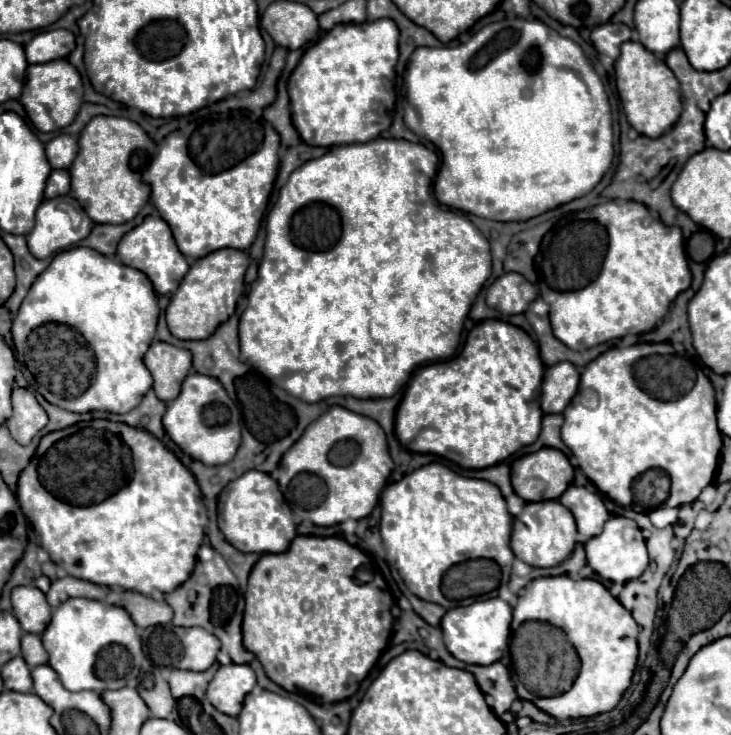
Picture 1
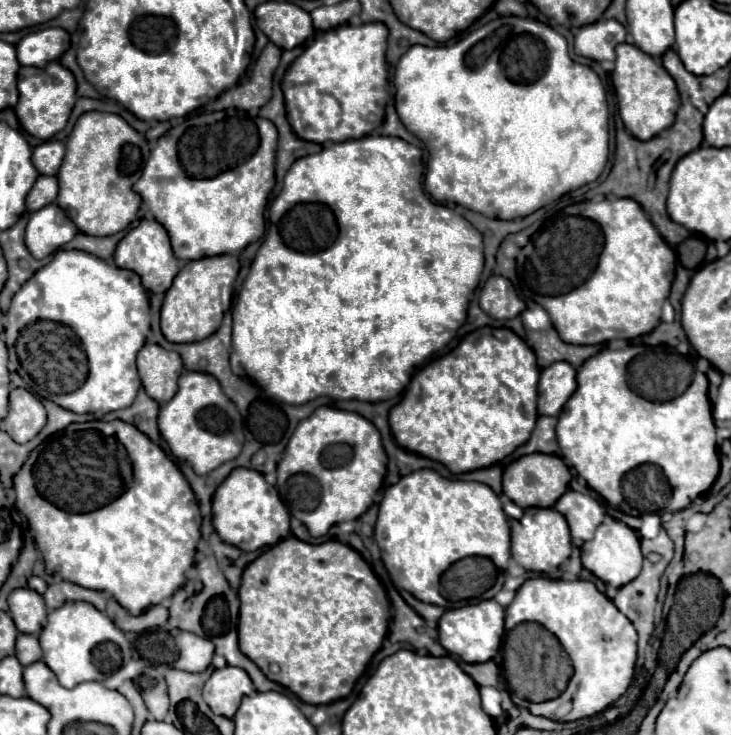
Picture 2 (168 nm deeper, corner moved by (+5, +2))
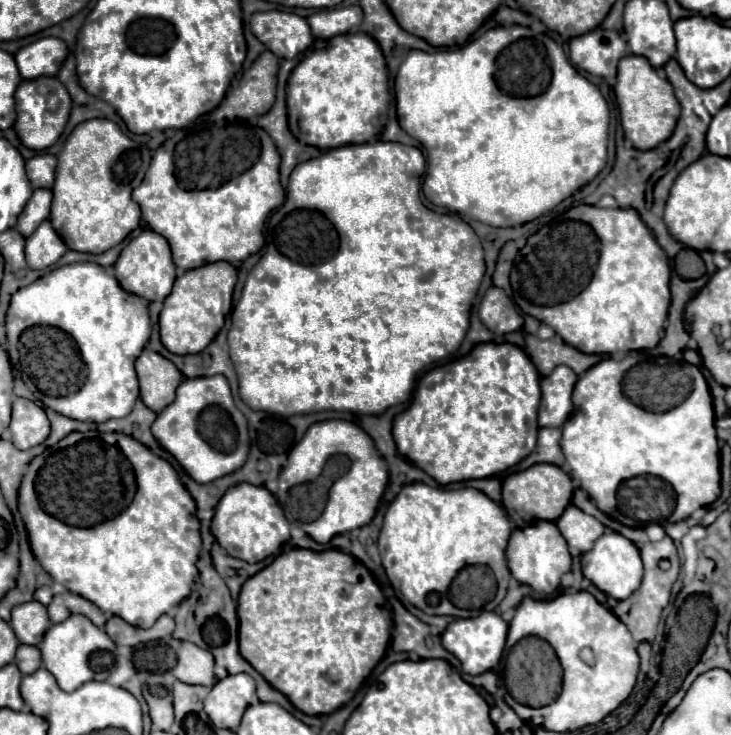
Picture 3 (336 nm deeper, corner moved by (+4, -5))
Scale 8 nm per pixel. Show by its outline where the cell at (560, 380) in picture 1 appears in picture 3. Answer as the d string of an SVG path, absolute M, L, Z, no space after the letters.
M556 367L548 377L542 379L542 399L538 407L540 427L562 427L572 413L572 389L578 375L570 367Z

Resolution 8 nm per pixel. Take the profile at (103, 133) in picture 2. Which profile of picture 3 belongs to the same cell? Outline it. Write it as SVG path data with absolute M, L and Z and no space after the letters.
M90 119L74 127L64 143L62 153L58 155L50 211L50 223L68 249L80 253L104 253L124 241L138 227L140 207L130 199L130 195L142 183L142 177L148 169L148 159L150 151L126 137L110 119Z

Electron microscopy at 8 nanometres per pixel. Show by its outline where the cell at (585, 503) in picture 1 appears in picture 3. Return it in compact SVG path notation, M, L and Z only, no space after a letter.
M568 505L566 513L556 521L560 533L568 541L572 557L582 555L594 547L594 541L604 533L604 525L580 511L576 505Z

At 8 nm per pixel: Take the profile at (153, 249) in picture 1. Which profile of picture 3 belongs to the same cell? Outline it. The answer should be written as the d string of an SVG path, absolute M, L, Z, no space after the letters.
M144 229L136 239L132 239L122 249L122 253L114 265L114 271L116 271L118 283L124 291L144 297L146 301L164 301L176 279L176 265L172 261L170 245L162 235L154 233L152 229Z

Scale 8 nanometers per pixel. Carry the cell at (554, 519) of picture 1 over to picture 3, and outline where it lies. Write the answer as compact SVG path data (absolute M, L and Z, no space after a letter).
M536 521L524 529L514 529L506 547L506 565L518 583L532 587L540 595L550 595L560 585L560 577L570 571L566 539L552 521Z

